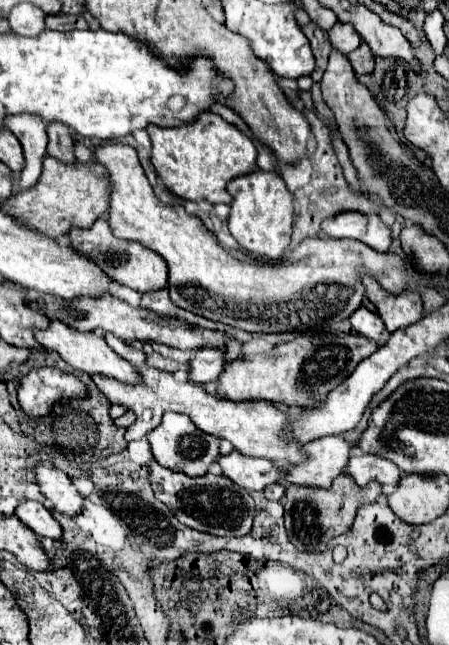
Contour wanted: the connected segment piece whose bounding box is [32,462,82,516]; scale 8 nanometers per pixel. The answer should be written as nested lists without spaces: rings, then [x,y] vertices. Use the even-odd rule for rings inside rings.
[[[36,462],[32,472],[36,484],[40,486],[40,492],[54,504],[54,510],[66,516],[80,514],[82,496],[62,470],[52,466],[50,462]]]

